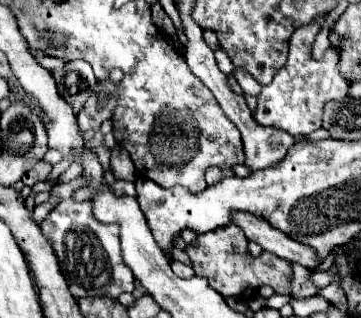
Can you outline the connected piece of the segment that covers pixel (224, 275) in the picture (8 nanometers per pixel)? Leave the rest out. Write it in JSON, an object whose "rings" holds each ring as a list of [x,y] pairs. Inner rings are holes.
{"rings":[[[230,224],[228,228],[224,226],[218,230],[212,230],[208,234],[200,234],[196,242],[186,248],[186,254],[192,260],[192,268],[196,270],[196,276],[206,278],[208,284],[224,298],[234,296],[240,300],[248,300],[264,284],[272,286],[278,294],[290,296],[290,280],[292,280],[290,262],[284,262],[282,258],[276,258],[274,254],[268,254],[268,252],[262,252],[256,258],[250,256],[248,240],[236,224]]]}

